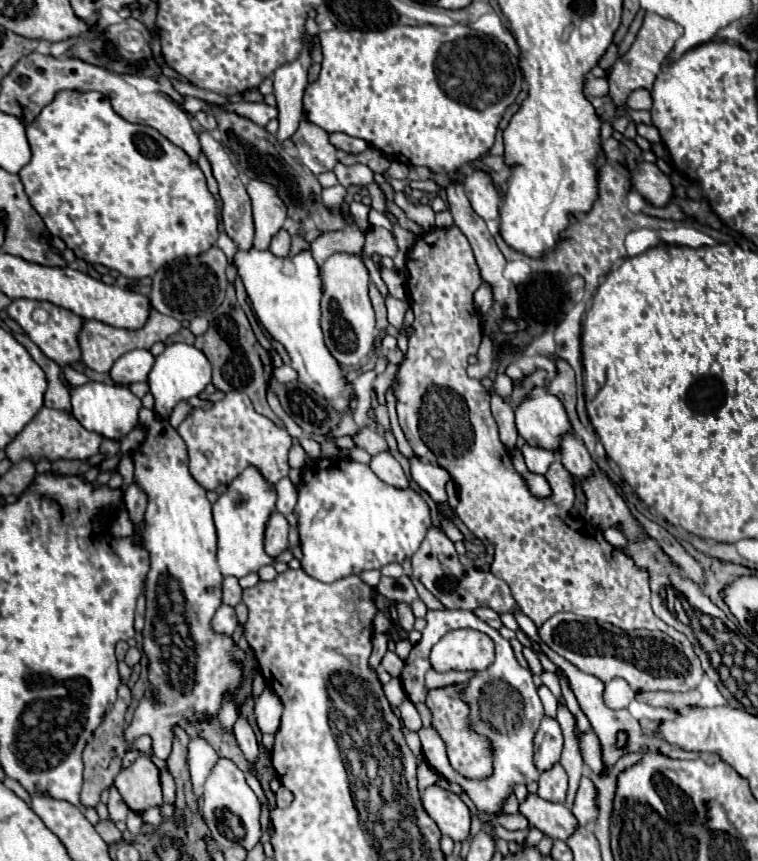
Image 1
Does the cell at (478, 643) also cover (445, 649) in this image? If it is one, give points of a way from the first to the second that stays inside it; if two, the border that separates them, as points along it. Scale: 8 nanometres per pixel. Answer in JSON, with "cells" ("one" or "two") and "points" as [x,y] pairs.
{"cells":"one","points":[[462,646]]}

